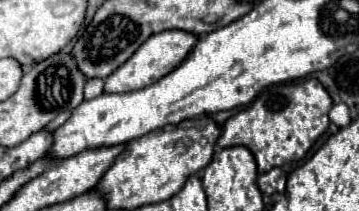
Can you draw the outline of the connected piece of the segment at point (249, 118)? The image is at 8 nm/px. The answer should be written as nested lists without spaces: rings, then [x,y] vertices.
[[[304,79],[298,83],[280,83],[264,89],[246,109],[232,115],[222,129],[218,147],[242,145],[258,163],[258,173],[266,173],[272,167],[282,167],[290,161],[300,161],[314,141],[328,129],[328,111],[332,99],[318,79]]]

